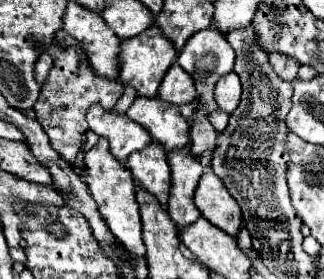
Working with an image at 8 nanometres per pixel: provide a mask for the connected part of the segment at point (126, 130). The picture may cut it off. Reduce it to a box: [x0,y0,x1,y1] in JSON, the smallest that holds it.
[87,105,151,163]

